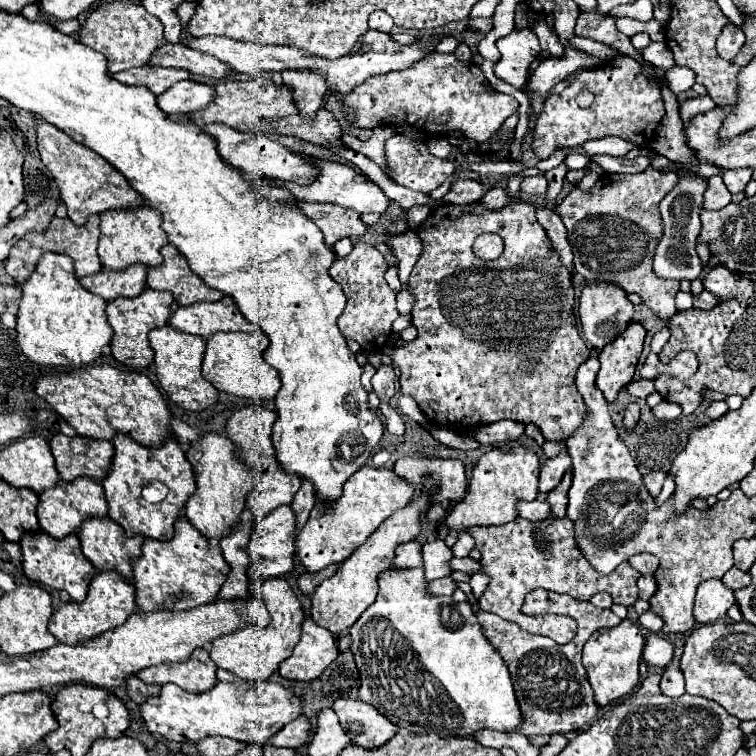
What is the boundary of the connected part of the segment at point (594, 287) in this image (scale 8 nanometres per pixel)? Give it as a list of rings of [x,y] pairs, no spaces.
[[[585,284],[579,298],[579,316],[583,324],[583,334],[589,344],[595,348],[605,348],[615,338],[619,338],[627,326],[633,322],[635,308],[629,302],[623,288],[617,288],[617,284]]]

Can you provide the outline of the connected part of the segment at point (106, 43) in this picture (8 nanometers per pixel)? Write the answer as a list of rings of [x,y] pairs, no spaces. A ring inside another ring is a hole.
[[[109,4],[105,8],[99,8],[91,12],[83,28],[79,30],[79,42],[101,52],[107,58],[107,70],[109,74],[135,68],[135,66],[145,66],[149,64],[151,54],[161,48],[165,42],[163,36],[163,24],[159,18],[145,12],[141,4]]]

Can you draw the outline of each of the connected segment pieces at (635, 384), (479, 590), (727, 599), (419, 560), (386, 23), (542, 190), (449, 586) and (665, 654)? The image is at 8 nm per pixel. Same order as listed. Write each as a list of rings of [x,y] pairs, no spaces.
[[[635,378],[629,386],[627,386],[629,394],[641,394],[641,398],[647,398],[651,392],[655,392],[655,384],[653,380],[645,380],[645,378]]]
[[[477,572],[477,574],[473,574],[471,576],[471,588],[473,588],[473,594],[475,596],[481,596],[483,594],[483,590],[487,588],[487,584],[489,584],[489,576],[487,574],[483,574],[483,572]]]
[[[709,578],[701,582],[697,588],[695,620],[699,624],[711,624],[723,620],[733,604],[735,604],[733,590],[725,588],[725,584],[719,578]]]
[[[417,540],[399,544],[395,550],[395,568],[419,568],[423,566],[423,556],[421,556],[421,544]]]
[[[373,12],[373,16],[369,16],[369,28],[389,34],[393,28],[393,20],[387,16],[387,12]]]
[[[527,176],[521,184],[523,194],[535,194],[535,196],[545,196],[547,194],[547,178],[545,176]]]
[[[449,576],[429,582],[429,592],[435,596],[451,596],[455,590],[457,590],[457,582]]]
[[[651,634],[647,638],[645,650],[643,650],[643,660],[649,666],[667,668],[671,664],[671,660],[673,660],[673,644],[661,634]]]

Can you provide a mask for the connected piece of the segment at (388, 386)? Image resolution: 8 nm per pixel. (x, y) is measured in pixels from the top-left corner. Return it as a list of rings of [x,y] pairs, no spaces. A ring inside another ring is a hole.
[[[381,364],[371,380],[373,392],[379,396],[381,402],[389,402],[389,398],[395,394],[395,370],[393,366]]]

